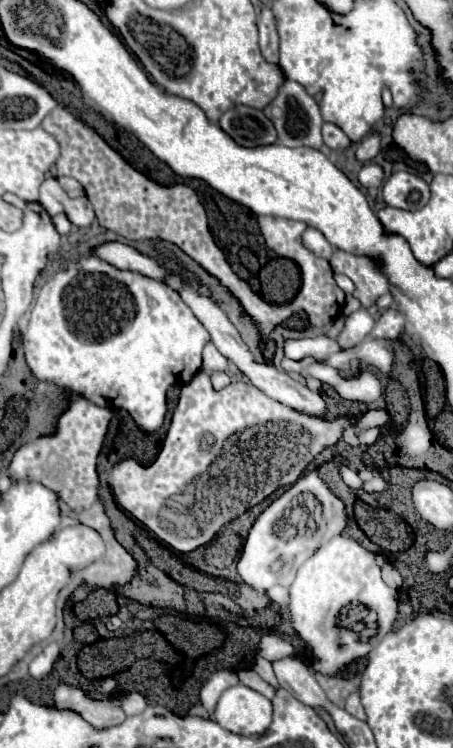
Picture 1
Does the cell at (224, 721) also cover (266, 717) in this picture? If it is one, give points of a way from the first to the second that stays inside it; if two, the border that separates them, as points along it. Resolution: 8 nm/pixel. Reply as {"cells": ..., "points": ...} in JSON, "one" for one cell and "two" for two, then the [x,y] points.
{"cells":"one","points":[[234,709]]}

